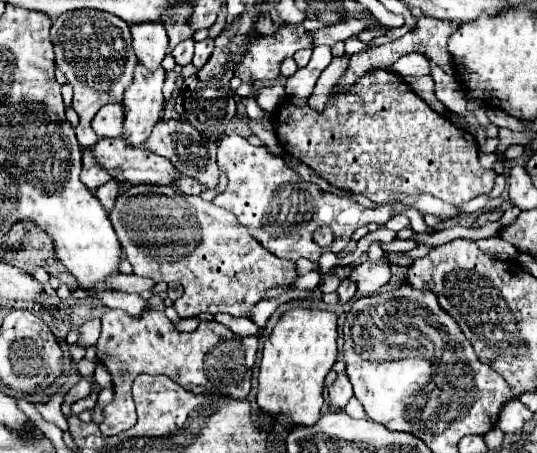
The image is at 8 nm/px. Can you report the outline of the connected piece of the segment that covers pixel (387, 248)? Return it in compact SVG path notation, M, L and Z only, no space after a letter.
M395 239L394 241L388 244L381 243L381 248L383 248L384 253L407 252L418 245L419 243L415 242L415 240L413 239L407 239L407 240Z

